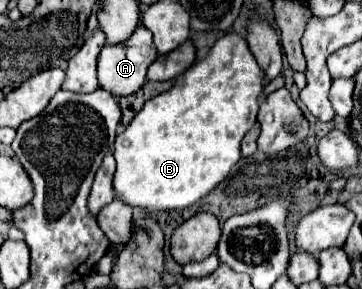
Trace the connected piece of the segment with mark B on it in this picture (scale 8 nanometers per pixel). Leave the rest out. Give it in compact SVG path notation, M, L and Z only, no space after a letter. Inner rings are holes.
M226 33L222 39L218 39L214 43L214 47L210 49L210 53L198 61L198 65L192 65L184 75L180 75L174 83L174 87L170 91L164 91L152 99L148 99L144 103L144 109L140 109L140 113L132 119L132 123L116 137L116 147L114 147L114 159L116 159L116 171L114 171L114 193L116 197L120 197L120 201L124 201L130 207L138 207L144 213L152 213L152 211L176 211L176 209L186 209L190 205L194 205L196 201L204 199L218 183L222 183L230 169L238 163L240 159L240 141L246 135L246 131L256 123L256 115L258 115L258 97L262 95L264 89L264 71L258 67L254 55L250 53L248 45L244 43L244 39L238 33Z

